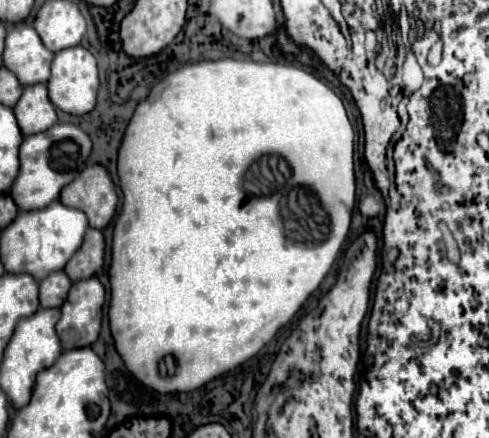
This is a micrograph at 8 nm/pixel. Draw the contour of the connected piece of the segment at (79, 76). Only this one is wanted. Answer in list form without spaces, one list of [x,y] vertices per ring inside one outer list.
[[[81,45],[55,53],[55,59],[51,63],[51,79],[47,83],[47,89],[49,89],[51,103],[65,113],[85,115],[85,113],[93,111],[95,99],[97,99],[97,89],[99,89],[97,61],[95,61],[93,54]]]

